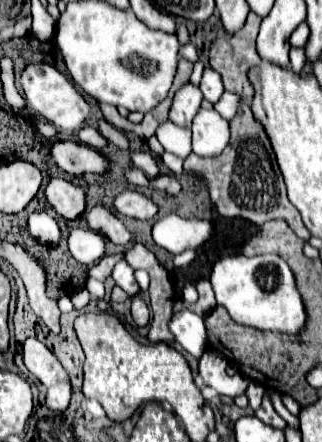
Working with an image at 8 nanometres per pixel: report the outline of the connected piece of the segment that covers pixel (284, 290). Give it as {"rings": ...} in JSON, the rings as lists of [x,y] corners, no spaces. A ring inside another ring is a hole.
{"rings":[[[246,240],[240,247],[238,254],[227,255],[224,258],[220,258],[214,268],[212,268],[212,274],[210,274],[210,282],[212,282],[212,288],[214,288],[214,294],[216,294],[216,302],[220,306],[224,306],[230,314],[230,318],[238,324],[244,324],[244,326],[254,326],[254,328],[260,328],[260,330],[272,330],[272,332],[286,332],[286,334],[298,334],[302,328],[304,328],[304,320],[306,320],[306,314],[304,314],[304,304],[300,300],[300,294],[296,290],[296,284],[294,284],[294,274],[292,270],[288,268],[288,264],[276,256],[276,254],[254,254],[254,256],[246,256],[242,254],[242,246],[246,244]]]}

